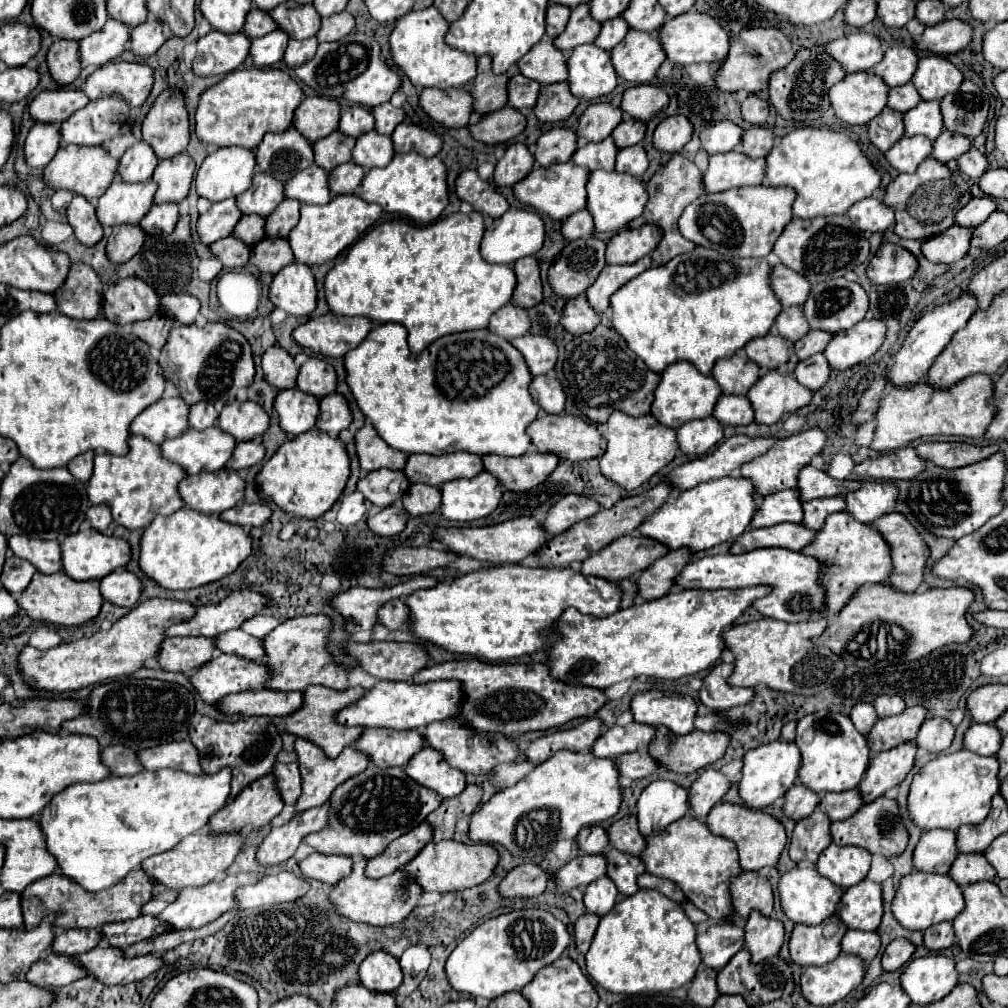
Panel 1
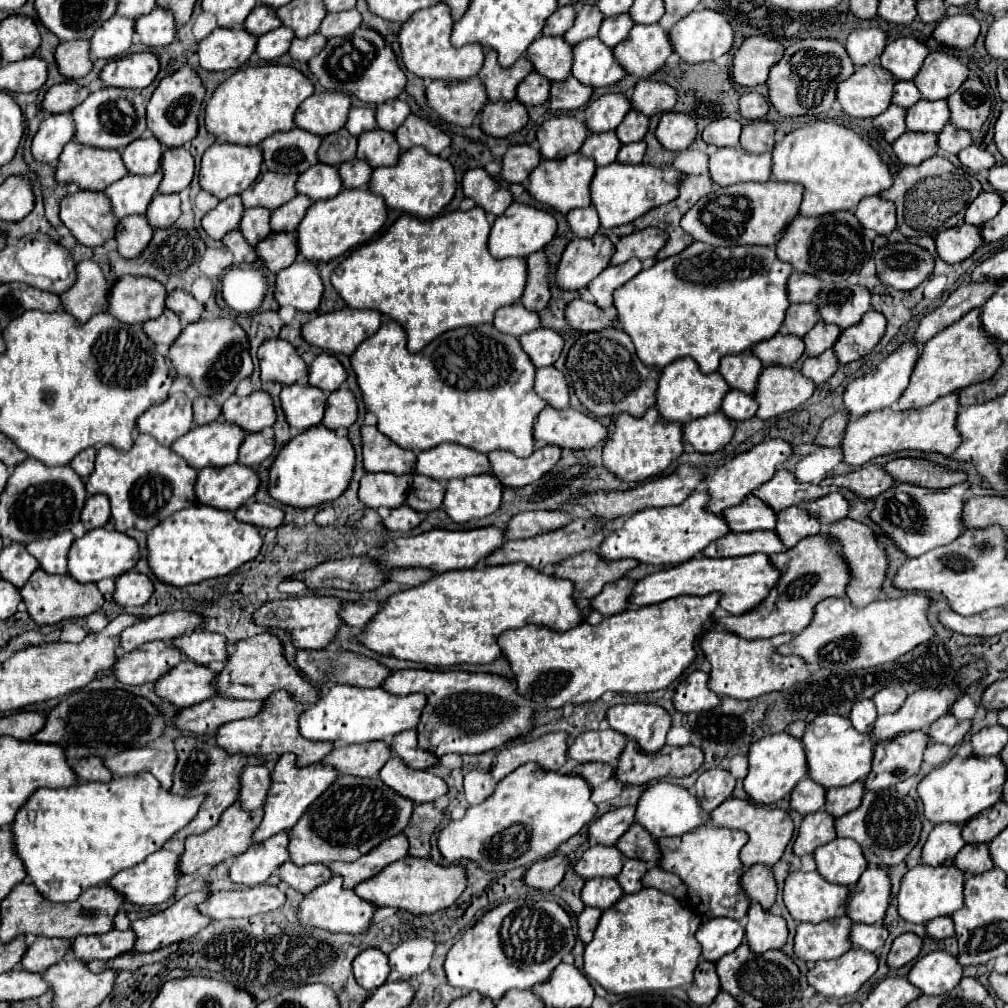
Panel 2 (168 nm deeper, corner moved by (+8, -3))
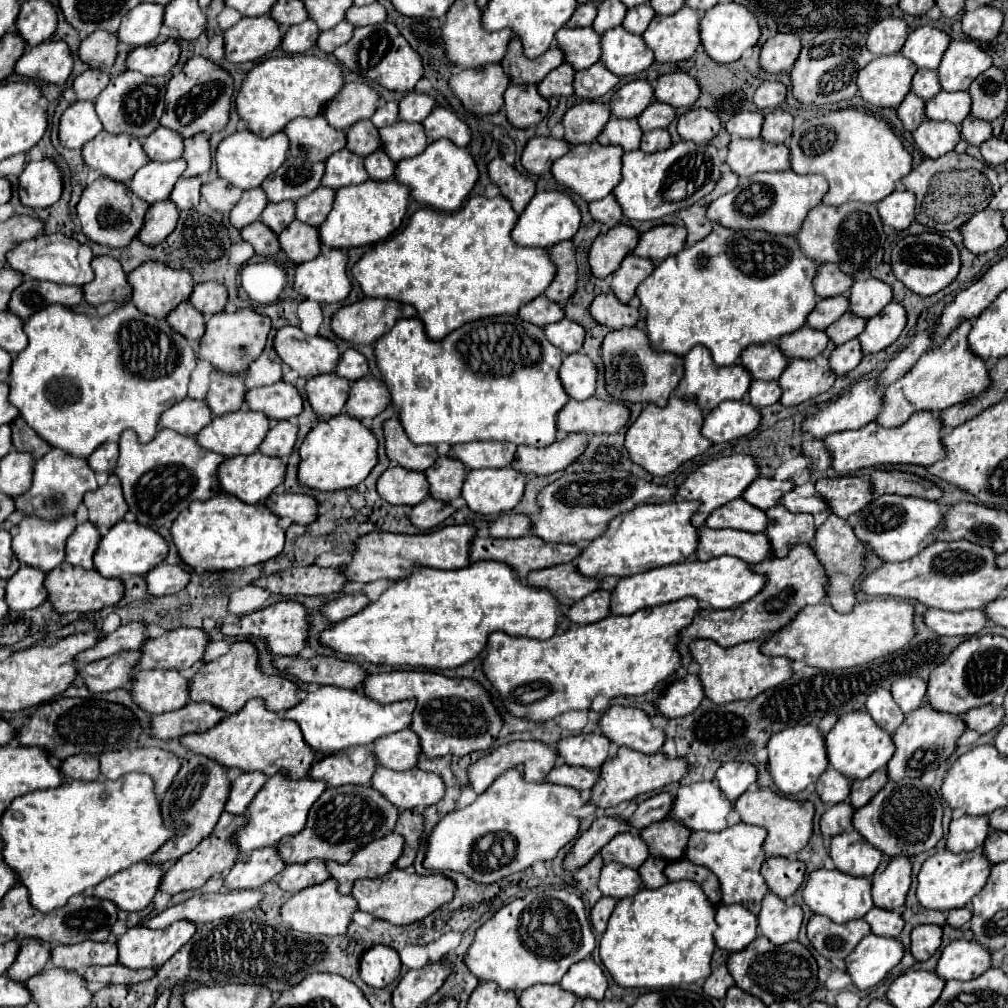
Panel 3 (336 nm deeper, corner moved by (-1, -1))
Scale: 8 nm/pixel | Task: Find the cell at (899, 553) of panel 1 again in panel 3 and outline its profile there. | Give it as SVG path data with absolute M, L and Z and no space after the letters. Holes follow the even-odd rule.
M829 515L827 521L821 527L817 527L815 543L811 547L813 547L813 553L817 555L817 559L821 561L821 565L825 567L825 575L827 575L825 591L827 591L829 605L839 613L849 613L855 605L853 583L863 571L863 551L865 551L865 547L857 541L853 527L847 521L839 519L837 515Z

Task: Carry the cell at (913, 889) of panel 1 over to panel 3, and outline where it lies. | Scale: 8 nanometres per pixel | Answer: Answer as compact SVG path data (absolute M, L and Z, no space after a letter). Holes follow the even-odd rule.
M965 851L965 853L935 853L931 855L919 873L919 883L917 883L917 899L923 907L927 909L955 909L955 907L965 907L971 903L971 899L985 887L987 879L991 873L991 863L985 859L983 851Z

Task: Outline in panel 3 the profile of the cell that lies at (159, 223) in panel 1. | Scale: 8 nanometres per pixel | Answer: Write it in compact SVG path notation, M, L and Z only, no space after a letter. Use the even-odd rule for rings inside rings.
M181 177L171 193L171 199L175 201L175 205L183 211L183 209L193 209L199 203L199 189L203 185L201 177Z

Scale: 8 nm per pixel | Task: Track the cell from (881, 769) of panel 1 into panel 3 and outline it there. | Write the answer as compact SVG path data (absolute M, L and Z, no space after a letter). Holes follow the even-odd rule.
M921 705L919 709L911 711L903 725L893 735L897 751L887 765L889 779L899 781L903 777L921 777L927 769L937 769L945 763L957 749L957 739L967 731L963 719L959 715L935 711L931 705Z

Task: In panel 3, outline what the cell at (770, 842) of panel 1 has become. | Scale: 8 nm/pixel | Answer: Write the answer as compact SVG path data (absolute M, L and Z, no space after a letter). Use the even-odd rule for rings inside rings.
M757 789L745 791L737 803L735 811L741 815L741 821L765 827L769 831L765 839L765 853L781 855L781 857L795 857L811 839L813 833L813 815L815 805L811 801L795 801L783 795L777 795L773 789Z

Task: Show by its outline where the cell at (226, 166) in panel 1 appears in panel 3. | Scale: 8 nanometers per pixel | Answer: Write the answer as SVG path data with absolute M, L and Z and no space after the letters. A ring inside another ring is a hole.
M247 129L237 131L237 133L229 135L229 137L225 137L217 147L219 177L227 179L231 185L235 185L239 189L259 187L273 171L277 171L285 163L287 151L289 151L289 139L287 139L287 135L283 131L277 133L277 135L265 137L265 139L259 137L259 135L253 135Z

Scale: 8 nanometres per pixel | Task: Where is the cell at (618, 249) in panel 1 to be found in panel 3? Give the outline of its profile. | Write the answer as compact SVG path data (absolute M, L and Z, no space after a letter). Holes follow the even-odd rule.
M663 223L645 231L633 253L659 263L671 255L677 255L685 247L685 239L687 231L681 223L679 225Z

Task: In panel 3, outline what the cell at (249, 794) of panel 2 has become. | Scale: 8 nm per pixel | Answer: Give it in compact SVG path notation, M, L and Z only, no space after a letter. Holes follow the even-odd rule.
M257 771L239 775L235 781L231 781L231 789L229 789L229 799L225 803L225 811L233 813L233 815L243 815L247 811L249 803L253 801L253 797L257 795L257 791L263 787L265 781L267 781L267 777L257 773Z

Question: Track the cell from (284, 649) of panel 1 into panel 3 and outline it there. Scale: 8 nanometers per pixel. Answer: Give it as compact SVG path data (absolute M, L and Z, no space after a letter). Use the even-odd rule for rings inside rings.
M247 641L233 643L225 655L221 655L219 659L215 659L211 663L205 663L189 679L189 699L207 701L227 713L237 713L249 699L263 699L265 707L275 713L283 713L283 711L287 711L287 707L295 707L295 703L299 703L297 685L293 681L289 681L281 675L267 677L265 673L259 671L257 649Z

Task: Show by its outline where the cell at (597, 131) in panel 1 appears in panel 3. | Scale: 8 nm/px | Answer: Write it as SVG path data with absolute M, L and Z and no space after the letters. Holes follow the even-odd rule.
M637 79L617 89L615 95L611 97L609 107L613 115L619 119L633 119L639 117L641 111L645 111L645 107L649 107L651 103L653 103L651 83L645 79Z

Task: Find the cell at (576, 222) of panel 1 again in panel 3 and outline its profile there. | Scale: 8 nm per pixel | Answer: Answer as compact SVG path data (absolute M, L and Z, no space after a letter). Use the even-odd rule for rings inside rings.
M607 195L605 199L599 199L599 201L591 201L589 211L595 221L603 223L605 229L611 229L623 221L621 207L617 207L617 201L613 199L613 195Z

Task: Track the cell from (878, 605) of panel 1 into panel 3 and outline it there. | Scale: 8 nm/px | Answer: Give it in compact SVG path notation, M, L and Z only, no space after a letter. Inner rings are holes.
M875 599L857 603L849 613L837 613L829 603L819 603L805 607L785 631L777 635L767 635L761 643L763 655L787 657L791 661L803 661L809 667L819 669L841 669L855 667L875 657L889 655L901 649L915 635L913 627L913 607L907 601L897 599Z

